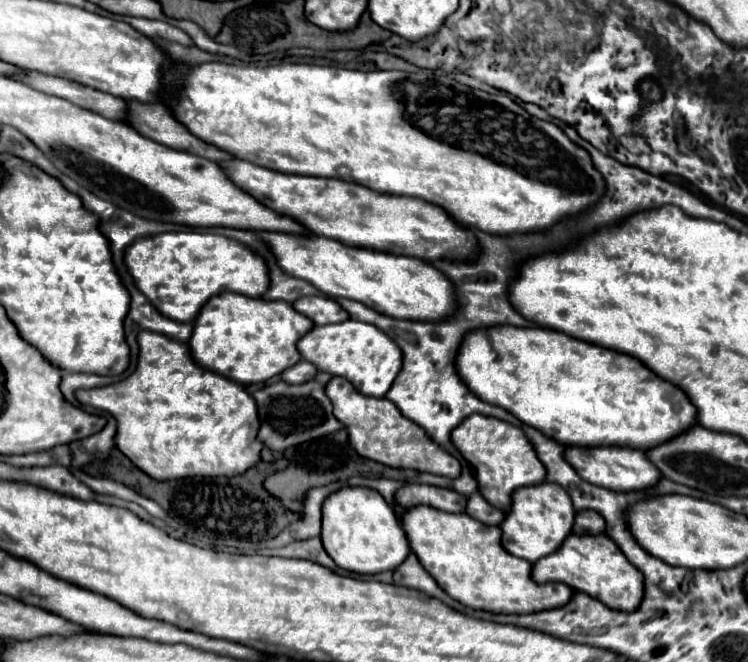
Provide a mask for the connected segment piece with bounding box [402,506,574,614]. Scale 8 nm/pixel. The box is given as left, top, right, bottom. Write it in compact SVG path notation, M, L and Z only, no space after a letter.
M416 506L408 510L402 526L408 534L412 552L428 574L446 594L474 610L494 614L530 614L564 606L574 594L566 584L536 584L532 580L532 564L508 554L500 544L500 526L488 526L468 514L448 514L432 506Z

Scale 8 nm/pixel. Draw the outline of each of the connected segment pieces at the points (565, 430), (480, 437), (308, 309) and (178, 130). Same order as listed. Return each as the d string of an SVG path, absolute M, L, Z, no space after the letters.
M496 326L476 330L464 338L456 358L456 368L466 386L480 400L508 410L520 422L544 432L562 446L620 446L646 452L660 442L668 442L674 434L680 434L684 426L696 426L696 408L692 408L688 398L684 400L684 392L658 378L640 360L550 328Z
M472 414L452 430L452 442L458 448L458 452L474 466L478 474L480 494L502 512L510 510L514 490L522 486L540 484L546 478L544 464L534 454L534 448L528 442L526 434L504 420Z
M306 296L294 302L294 308L308 316L316 326L324 326L324 324L336 324L336 322L344 322L348 320L348 312L332 298L324 298L324 296Z
M128 102L128 122L132 122L132 126L160 142L166 144L174 150L184 150L190 154L198 154L204 156L212 162L228 162L234 156L230 152L218 150L212 144L204 144L200 138L196 138L190 130L186 130L172 114L170 108L166 108L164 104L140 104L140 102Z

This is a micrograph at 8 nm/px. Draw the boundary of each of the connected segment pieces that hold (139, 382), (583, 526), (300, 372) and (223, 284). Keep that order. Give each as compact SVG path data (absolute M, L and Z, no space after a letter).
M140 332L138 334L138 344L140 344L140 360L138 360L138 368L132 376L110 384L110 386L102 386L102 388L90 388L90 390L78 390L76 398L80 404L84 406L92 406L98 410L106 410L110 412L116 422L118 422L118 434L116 434L116 446L120 452L124 452L142 472L146 472L148 476L156 478L156 480L172 480L172 478L190 478L190 476L238 476L244 474L248 468L256 466L260 462L260 450L262 444L254 438L254 434L258 432L258 410L256 410L256 402L254 398L246 392L244 386L240 386L238 382L232 382L228 378L220 378L220 374L212 374L212 370L204 370L202 366L196 366L196 360L192 358L188 344L180 344L176 340L170 340L162 334L156 332Z
M582 510L576 514L576 526L574 534L604 534L606 522L598 512Z
M300 360L296 366L284 370L282 380L284 380L284 382L292 382L292 384L300 384L300 382L312 380L312 378L316 376L316 372L318 372L318 370L316 370L314 364L306 362L306 360Z
M164 232L136 240L124 258L140 292L164 316L176 322L196 318L208 298L220 292L236 292L260 298L270 286L270 270L266 260L248 246L216 234L200 232Z

